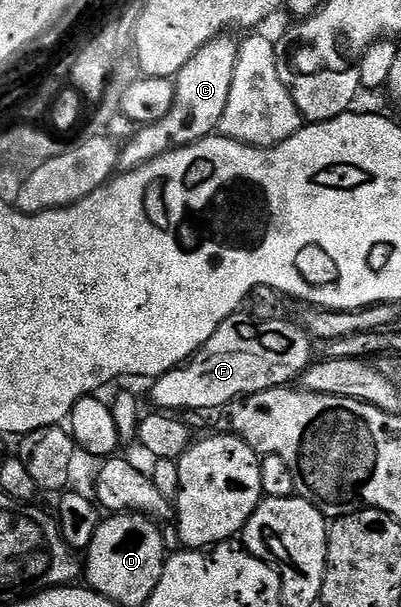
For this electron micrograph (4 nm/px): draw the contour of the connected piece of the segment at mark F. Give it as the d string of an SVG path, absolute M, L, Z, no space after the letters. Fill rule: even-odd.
M247 312L233 314L216 328L205 344L187 362L153 381L152 400L157 409L164 412L182 412L178 410L212 410L243 397L268 391L272 387L289 385L299 379L314 360L313 339L297 323L284 320L260 320Z

